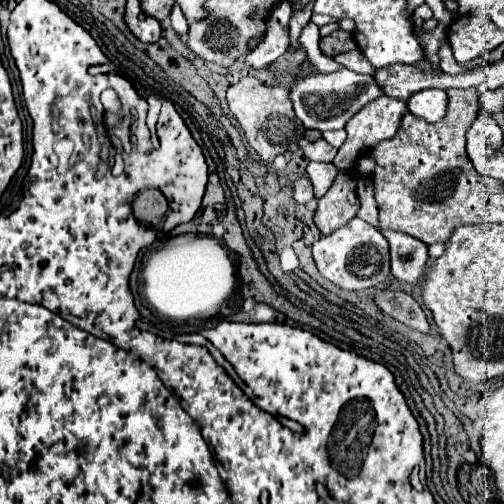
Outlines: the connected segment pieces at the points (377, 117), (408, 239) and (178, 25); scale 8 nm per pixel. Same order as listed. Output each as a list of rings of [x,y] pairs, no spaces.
[[[381,96],[379,100],[373,100],[369,102],[367,106],[363,106],[361,112],[357,112],[349,122],[347,122],[347,140],[345,144],[339,148],[339,154],[335,156],[333,164],[339,168],[339,170],[349,170],[353,168],[353,162],[357,160],[357,156],[361,152],[367,152],[371,150],[377,142],[381,140],[389,140],[397,134],[399,126],[401,126],[401,120],[403,116],[407,114],[407,104],[401,102],[401,100],[395,100],[395,98],[389,98],[389,96]]]
[[[379,228],[391,246],[391,274],[395,280],[419,286],[427,272],[429,262],[429,246],[413,236],[407,236],[403,232],[391,232]]]
[[[177,4],[173,6],[173,12],[171,12],[171,24],[173,24],[173,28],[175,28],[175,32],[177,32],[179,36],[183,36],[183,34],[187,32],[187,28],[189,28],[187,18],[185,18],[185,14],[181,12],[181,8],[179,8]]]

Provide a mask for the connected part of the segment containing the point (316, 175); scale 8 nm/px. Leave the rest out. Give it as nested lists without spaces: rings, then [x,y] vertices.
[[[309,162],[307,166],[307,176],[313,182],[313,190],[315,190],[315,198],[321,198],[329,186],[333,184],[335,176],[337,176],[337,168],[333,164],[321,164],[321,162]]]

